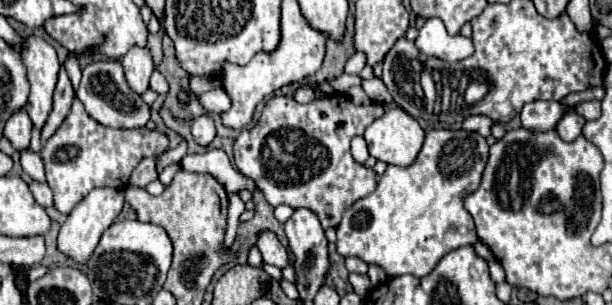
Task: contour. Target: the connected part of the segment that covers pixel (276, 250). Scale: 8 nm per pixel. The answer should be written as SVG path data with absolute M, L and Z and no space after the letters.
M265 232L259 236L259 242L257 242L257 248L261 250L263 254L263 260L267 264L273 264L277 266L279 270L283 270L285 266L289 266L289 254L287 250L281 246L281 242L277 240L277 236L273 232Z

